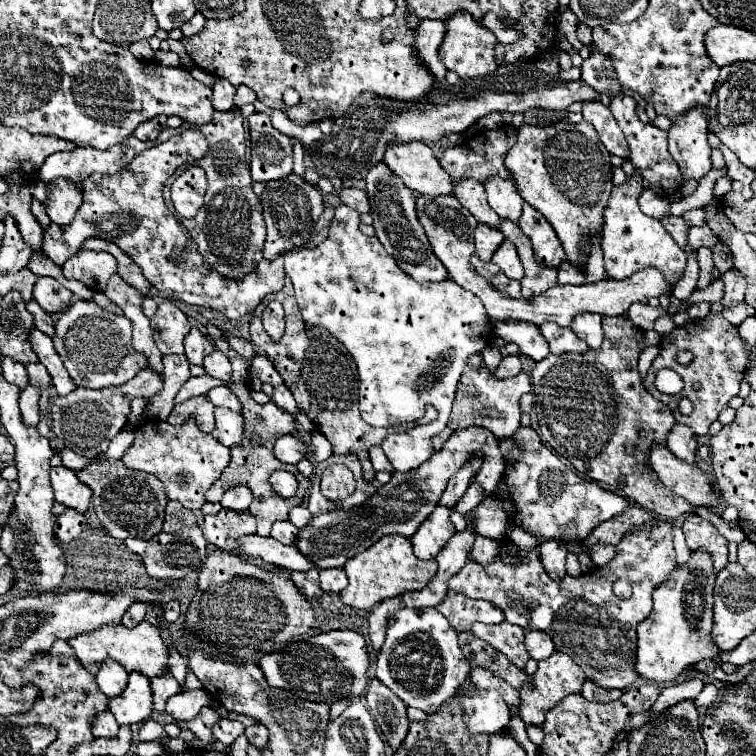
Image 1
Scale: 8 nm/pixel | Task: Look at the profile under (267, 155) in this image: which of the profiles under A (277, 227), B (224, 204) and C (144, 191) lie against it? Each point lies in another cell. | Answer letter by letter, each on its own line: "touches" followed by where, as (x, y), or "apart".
A: touches (280, 178)
B: touches (249, 173)
C: apart

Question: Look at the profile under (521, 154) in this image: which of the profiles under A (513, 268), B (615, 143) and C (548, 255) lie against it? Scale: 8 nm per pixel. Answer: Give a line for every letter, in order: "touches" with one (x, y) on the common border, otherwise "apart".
A: apart
B: touches (597, 136)
C: touches (551, 226)

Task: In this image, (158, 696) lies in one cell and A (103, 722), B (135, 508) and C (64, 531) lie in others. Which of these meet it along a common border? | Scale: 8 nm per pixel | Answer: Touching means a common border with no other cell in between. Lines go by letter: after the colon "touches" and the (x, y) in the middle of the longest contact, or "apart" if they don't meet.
A: apart
B: apart
C: apart

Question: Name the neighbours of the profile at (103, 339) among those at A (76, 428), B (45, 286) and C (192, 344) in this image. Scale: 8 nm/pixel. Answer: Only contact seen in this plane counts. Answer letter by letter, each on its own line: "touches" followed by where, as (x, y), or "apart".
A: touches (110, 386)
B: touches (69, 306)
C: apart

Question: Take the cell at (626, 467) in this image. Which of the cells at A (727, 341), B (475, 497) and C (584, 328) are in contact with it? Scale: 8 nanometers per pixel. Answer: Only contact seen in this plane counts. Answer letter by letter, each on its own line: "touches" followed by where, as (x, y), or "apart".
A: touches (660, 401)
B: apart
C: touches (603, 335)

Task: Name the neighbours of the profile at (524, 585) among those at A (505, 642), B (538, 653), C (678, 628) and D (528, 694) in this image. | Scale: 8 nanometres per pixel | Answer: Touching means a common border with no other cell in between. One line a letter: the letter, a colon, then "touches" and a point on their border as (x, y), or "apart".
A: touches (515, 624)
B: touches (547, 634)
C: touches (645, 618)
D: touches (574, 661)

